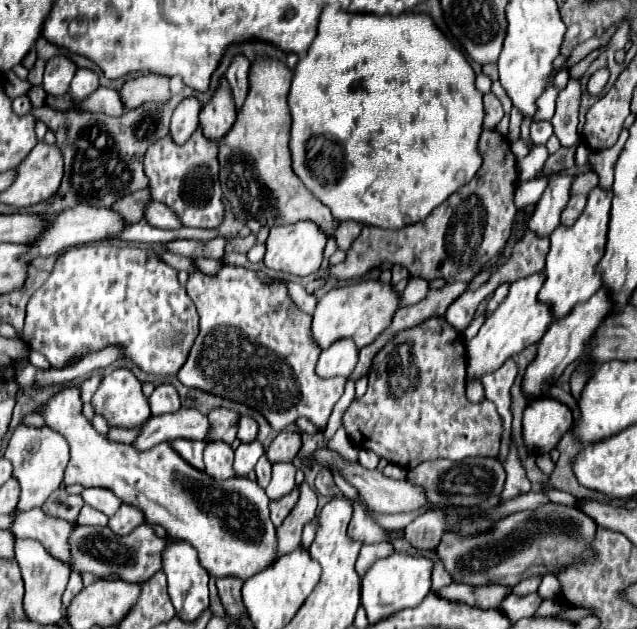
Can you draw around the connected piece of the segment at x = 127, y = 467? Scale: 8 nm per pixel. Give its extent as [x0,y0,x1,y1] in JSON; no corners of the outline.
[41,386,275,580]

